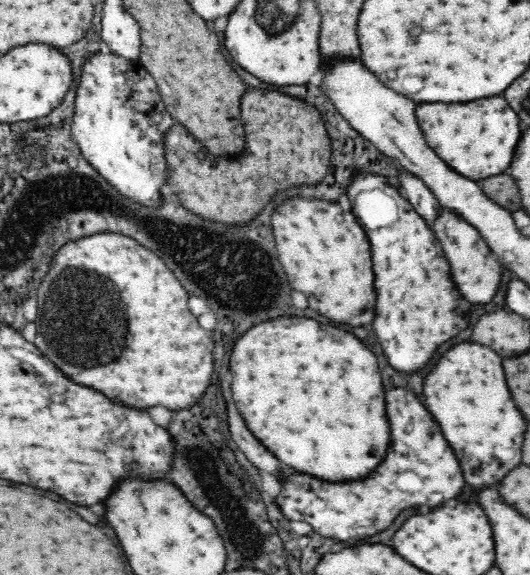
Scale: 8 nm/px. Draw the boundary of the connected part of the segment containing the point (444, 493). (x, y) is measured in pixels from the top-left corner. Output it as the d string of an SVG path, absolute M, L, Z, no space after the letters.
M396 389L386 395L386 407L392 425L392 447L382 467L364 483L332 485L302 475L292 477L277 501L285 517L310 523L314 532L328 539L356 543L386 531L406 509L434 509L462 495L466 487L464 473L426 405L414 393Z

